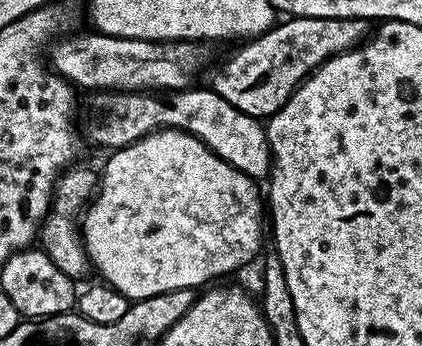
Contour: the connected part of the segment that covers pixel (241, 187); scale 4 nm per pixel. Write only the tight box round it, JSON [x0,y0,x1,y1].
[81,130,265,300]

